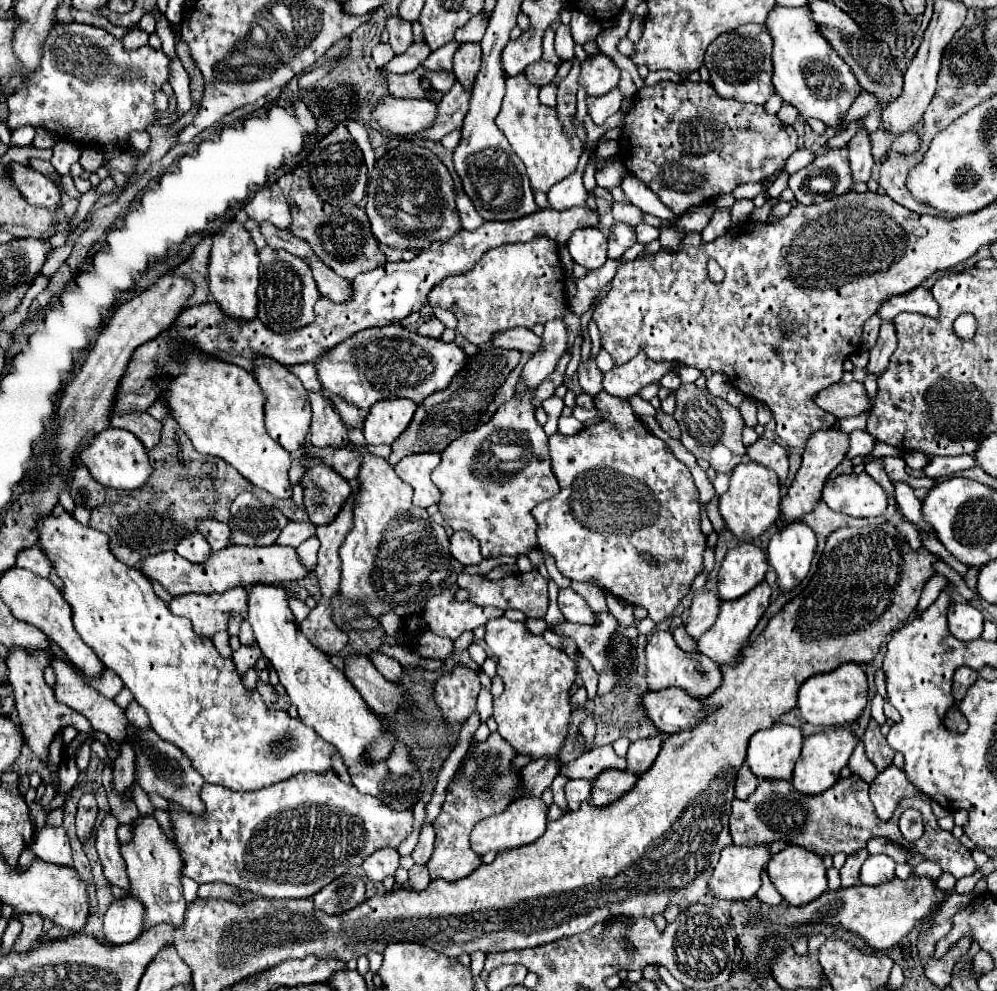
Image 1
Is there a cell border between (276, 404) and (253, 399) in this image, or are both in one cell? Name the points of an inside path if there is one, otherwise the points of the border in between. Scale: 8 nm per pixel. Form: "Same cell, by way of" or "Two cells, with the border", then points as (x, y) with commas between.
Two cells, with the border (253, 372), (255, 379), (257, 379), (258, 384), (266, 395), (264, 410), (266, 430), (293, 457)

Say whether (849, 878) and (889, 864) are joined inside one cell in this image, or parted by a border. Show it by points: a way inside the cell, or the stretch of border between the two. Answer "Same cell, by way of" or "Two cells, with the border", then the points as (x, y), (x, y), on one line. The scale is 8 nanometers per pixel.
Two cells, with the border (860, 884), (859, 877), (863, 863), (865, 863), (865, 861), (870, 857), (870, 855)

